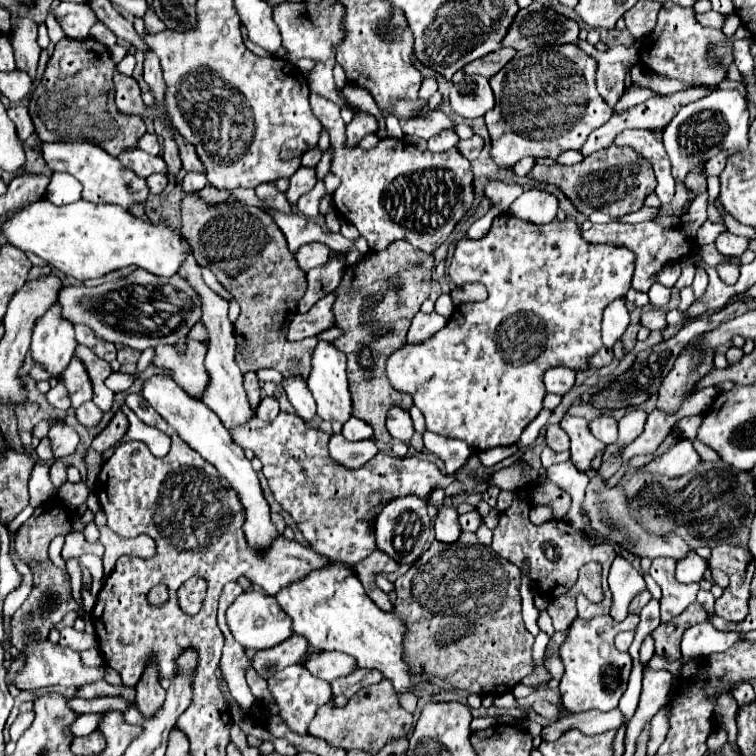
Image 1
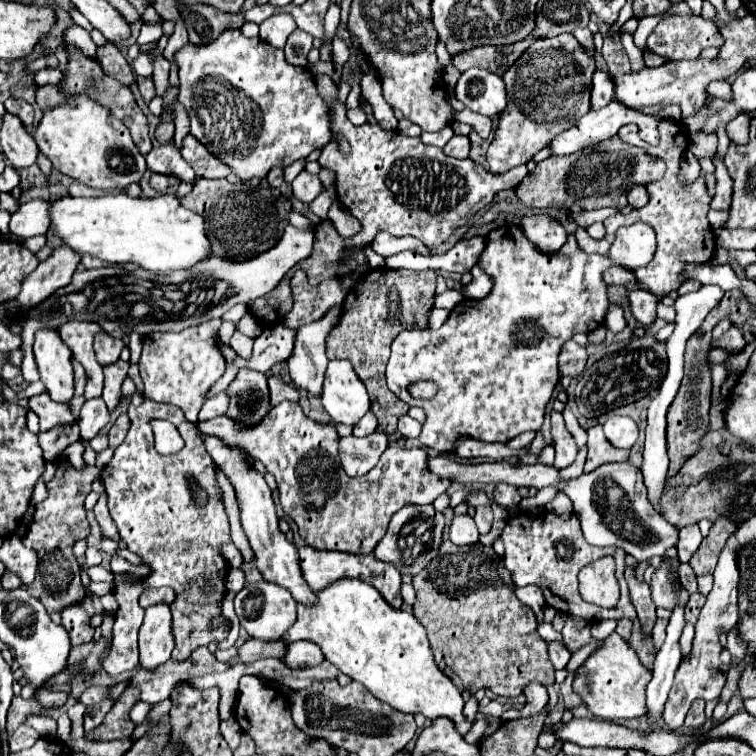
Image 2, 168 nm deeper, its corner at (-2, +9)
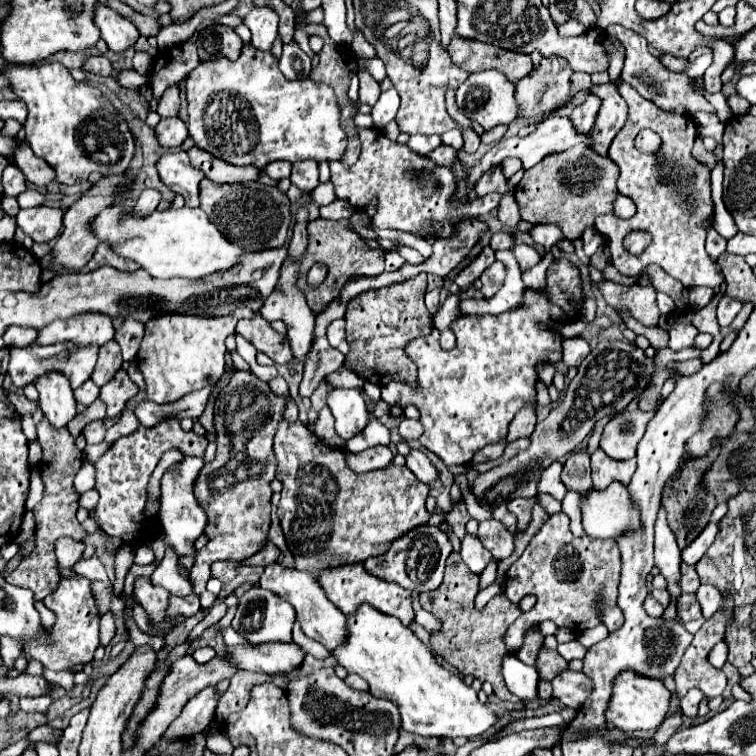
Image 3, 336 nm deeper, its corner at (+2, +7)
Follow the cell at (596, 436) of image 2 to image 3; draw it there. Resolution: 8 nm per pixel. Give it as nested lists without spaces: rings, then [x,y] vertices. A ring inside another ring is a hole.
[[[596,449],[592,453],[592,479],[596,489],[606,489],[612,481],[628,485],[634,471],[636,471],[636,459],[614,461],[606,453],[602,453],[602,449]]]

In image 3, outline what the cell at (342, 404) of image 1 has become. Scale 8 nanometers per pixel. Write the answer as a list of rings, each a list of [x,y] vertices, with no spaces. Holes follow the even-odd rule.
[[[332,389],[328,407],[336,419],[336,433],[348,441],[368,425],[368,411],[358,389]]]

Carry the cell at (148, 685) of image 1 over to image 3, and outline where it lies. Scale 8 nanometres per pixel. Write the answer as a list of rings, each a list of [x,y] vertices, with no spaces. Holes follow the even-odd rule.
[[[138,577],[134,581],[134,597],[144,607],[144,611],[148,613],[148,617],[152,619],[156,629],[172,631],[172,621],[168,621],[168,617],[166,617],[168,597],[170,597],[170,593],[166,589],[154,587],[150,577]]]

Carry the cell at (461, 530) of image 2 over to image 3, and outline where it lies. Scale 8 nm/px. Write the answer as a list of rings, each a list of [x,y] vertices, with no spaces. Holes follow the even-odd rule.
[[[472,535],[464,537],[460,555],[462,555],[464,563],[470,567],[470,571],[476,573],[476,575],[480,575],[484,571],[484,567],[488,565],[488,561],[492,559],[488,549],[484,549],[484,545],[476,537],[472,537]]]

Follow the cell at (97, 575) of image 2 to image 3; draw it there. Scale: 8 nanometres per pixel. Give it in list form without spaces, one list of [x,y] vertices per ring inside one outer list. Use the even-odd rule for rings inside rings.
[[[69,537],[59,538],[55,543],[55,553],[58,563],[65,568],[71,568],[82,556],[86,544]]]

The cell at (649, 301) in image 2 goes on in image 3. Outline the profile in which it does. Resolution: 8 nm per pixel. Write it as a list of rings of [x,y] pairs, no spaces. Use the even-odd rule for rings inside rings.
[[[600,281],[598,289],[610,307],[628,309],[634,315],[634,319],[648,327],[658,325],[660,309],[656,305],[656,291],[652,287],[622,287],[612,281]]]

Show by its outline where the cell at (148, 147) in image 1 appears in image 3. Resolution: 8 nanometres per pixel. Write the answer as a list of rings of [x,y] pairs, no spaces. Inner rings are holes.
[[[162,119],[156,127],[156,139],[162,147],[178,147],[188,139],[188,129],[182,119]]]

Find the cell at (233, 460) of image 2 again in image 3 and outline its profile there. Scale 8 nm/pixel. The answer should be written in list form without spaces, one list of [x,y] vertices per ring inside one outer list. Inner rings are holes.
[[[272,563],[268,567],[264,567],[262,575],[260,575],[260,587],[284,597],[284,601],[292,603],[292,607],[296,609],[296,619],[302,627],[302,631],[322,643],[330,653],[336,645],[342,645],[344,637],[348,635],[346,631],[346,615],[336,607],[332,605],[332,601],[326,597],[324,589],[310,577],[308,571],[298,571],[298,569],[286,569],[282,567],[280,563]]]

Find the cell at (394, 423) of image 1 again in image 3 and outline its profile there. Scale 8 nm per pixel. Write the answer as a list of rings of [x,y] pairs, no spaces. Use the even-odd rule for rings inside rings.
[[[402,419],[400,423],[400,435],[404,441],[416,441],[424,433],[424,427],[420,425],[418,419]]]

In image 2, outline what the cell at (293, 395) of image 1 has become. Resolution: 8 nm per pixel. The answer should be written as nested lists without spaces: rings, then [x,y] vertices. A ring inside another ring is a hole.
[[[332,307],[324,319],[300,327],[296,333],[296,345],[288,359],[288,373],[292,383],[298,389],[304,389],[308,395],[316,397],[322,391],[322,379],[328,365],[328,357],[324,355],[324,339],[338,315],[340,309]]]

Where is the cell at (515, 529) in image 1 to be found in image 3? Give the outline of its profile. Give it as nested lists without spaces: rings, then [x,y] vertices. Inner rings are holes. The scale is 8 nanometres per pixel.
[[[552,515],[540,533],[534,535],[524,555],[506,573],[504,595],[512,603],[518,603],[524,595],[538,597],[536,607],[528,613],[522,613],[512,623],[512,631],[508,627],[504,635],[504,645],[510,655],[518,655],[526,631],[546,619],[554,621],[556,627],[568,627],[570,631],[580,633],[600,623],[596,609],[592,607],[596,595],[604,593],[602,597],[606,603],[616,603],[620,581],[620,549],[616,541],[592,541],[590,537],[574,537],[568,523],[568,515]]]

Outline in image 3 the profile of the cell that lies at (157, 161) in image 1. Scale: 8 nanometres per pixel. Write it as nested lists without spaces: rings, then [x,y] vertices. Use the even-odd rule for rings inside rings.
[[[168,153],[158,161],[158,173],[164,185],[168,185],[176,195],[182,195],[188,207],[198,207],[198,185],[204,173],[190,165],[188,153]]]

